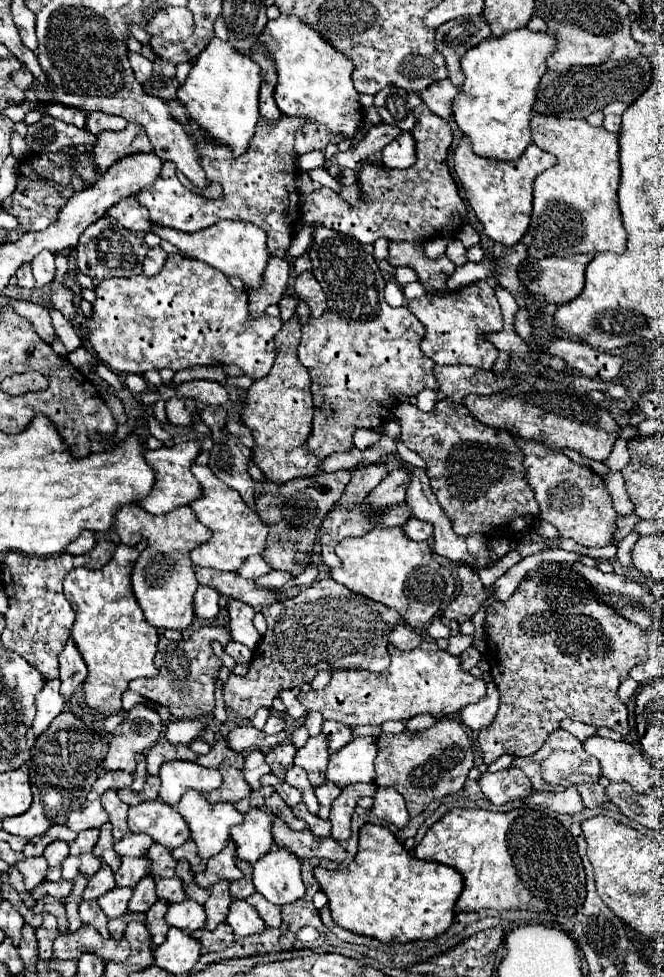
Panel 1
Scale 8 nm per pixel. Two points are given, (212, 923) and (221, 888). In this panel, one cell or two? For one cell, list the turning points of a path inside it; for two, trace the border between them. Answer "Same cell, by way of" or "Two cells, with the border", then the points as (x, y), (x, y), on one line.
Same cell, by way of (212, 913)

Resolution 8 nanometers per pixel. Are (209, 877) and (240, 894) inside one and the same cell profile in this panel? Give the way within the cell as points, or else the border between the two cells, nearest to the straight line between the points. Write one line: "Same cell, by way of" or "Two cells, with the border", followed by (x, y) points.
Two cells, with the border (230, 883), (233, 883), (237, 880), (242, 880), (241, 869), (235, 864), (236, 859)

